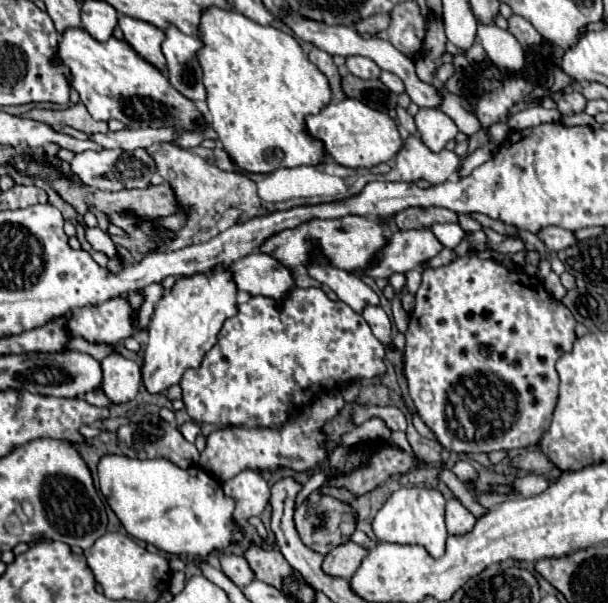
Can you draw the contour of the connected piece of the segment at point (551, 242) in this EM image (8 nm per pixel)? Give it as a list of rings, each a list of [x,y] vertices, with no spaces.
[[[551,226],[551,228],[541,230],[541,232],[539,232],[539,238],[545,242],[545,246],[547,246],[551,252],[565,250],[565,248],[577,244],[577,238],[575,238],[575,234],[573,234],[571,230],[557,228],[557,226]]]

